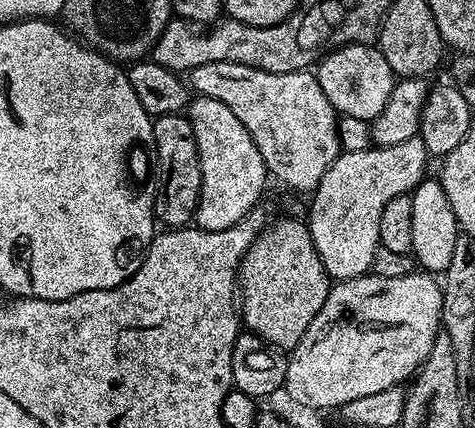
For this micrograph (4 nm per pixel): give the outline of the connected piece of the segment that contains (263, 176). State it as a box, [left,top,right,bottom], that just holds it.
[185,97,269,231]

